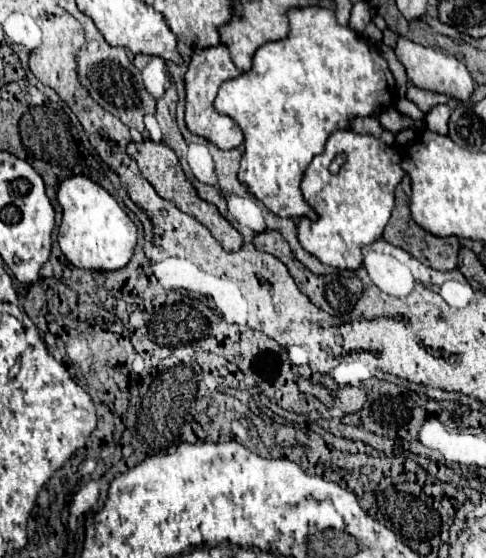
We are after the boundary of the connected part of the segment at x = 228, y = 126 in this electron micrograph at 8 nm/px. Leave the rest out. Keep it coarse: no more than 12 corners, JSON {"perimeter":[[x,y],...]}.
{"perimeter":[[224,44],[194,48],[185,74],[185,122],[222,150],[244,140],[212,106],[242,72]]}

